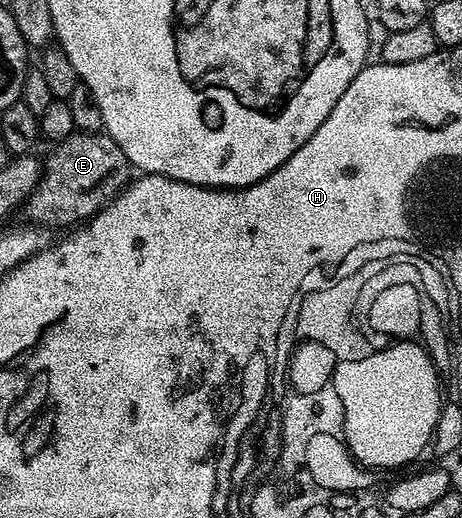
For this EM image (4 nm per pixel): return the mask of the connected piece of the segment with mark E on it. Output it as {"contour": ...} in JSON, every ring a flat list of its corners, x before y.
{"contour":[[77,131,52,144,53,152,44,156,41,179,23,204,30,224,72,228,103,210,131,182,129,159,110,135,96,131]]}

